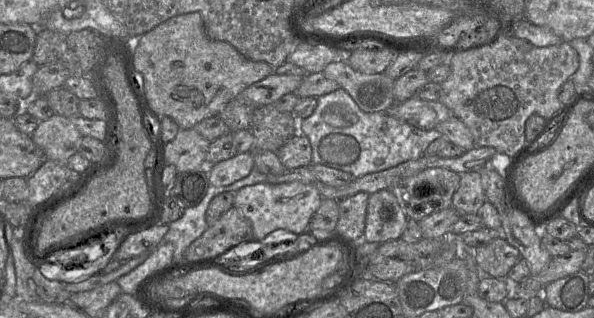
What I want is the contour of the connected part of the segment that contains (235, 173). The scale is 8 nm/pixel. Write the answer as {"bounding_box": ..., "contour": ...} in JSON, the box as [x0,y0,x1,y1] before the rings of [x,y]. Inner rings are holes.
{"bounding_box":[207,153,254,187],"contour":[[[238,153],[234,157],[207,166],[209,183],[215,187],[227,186],[248,176],[254,169],[254,153]]]}

